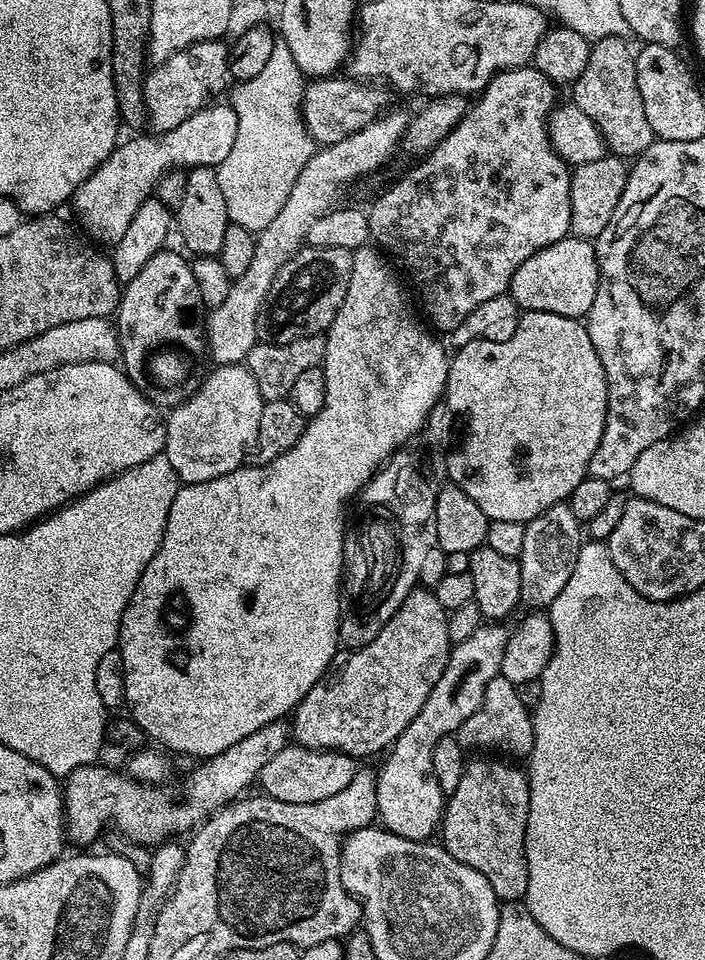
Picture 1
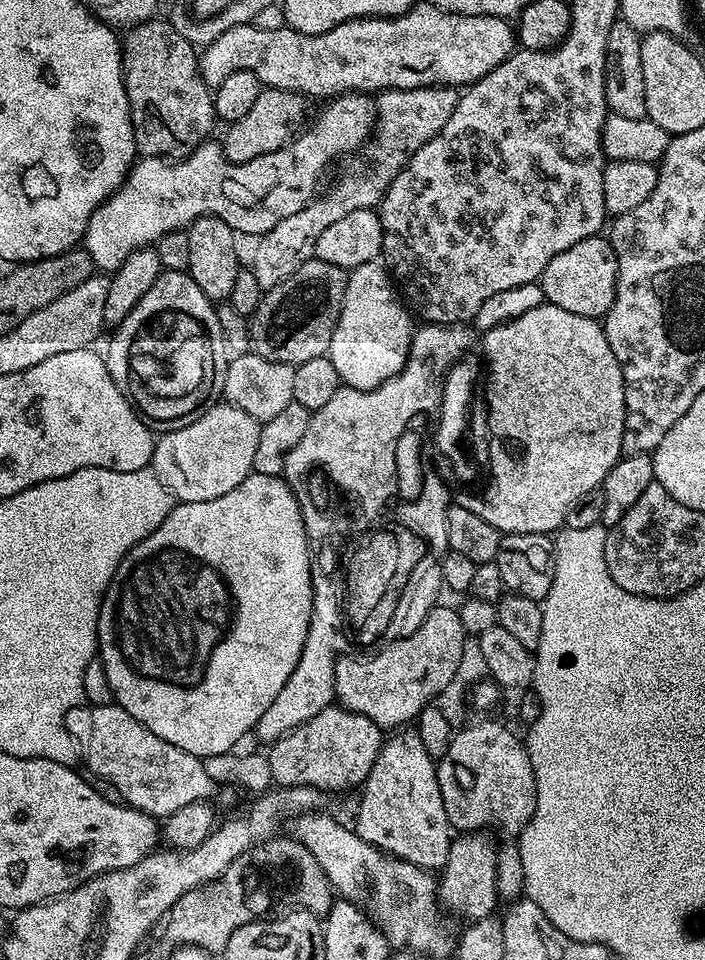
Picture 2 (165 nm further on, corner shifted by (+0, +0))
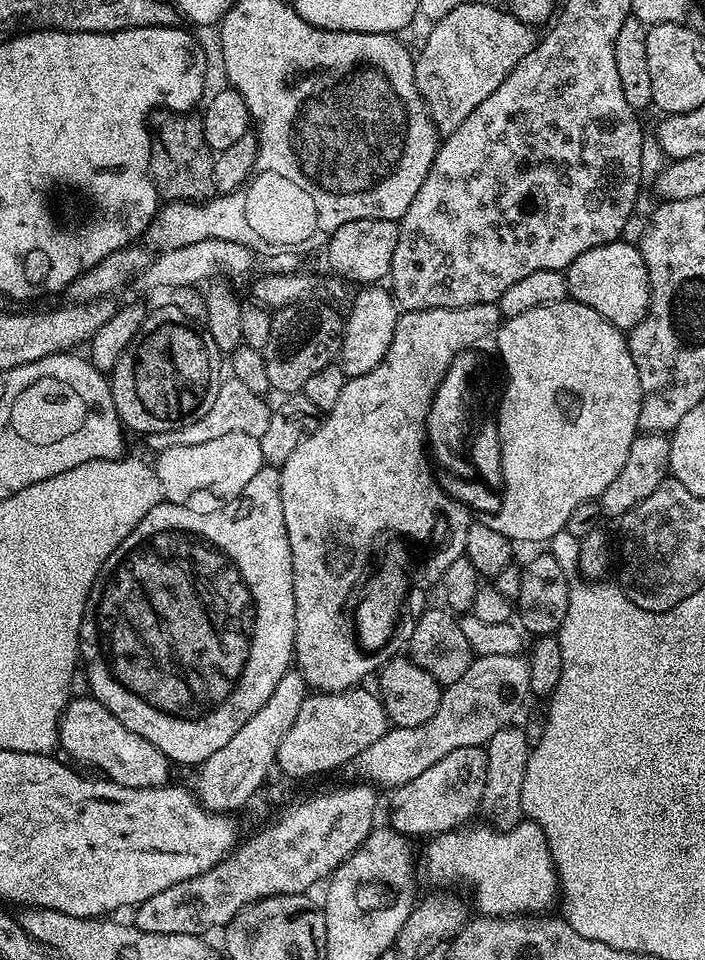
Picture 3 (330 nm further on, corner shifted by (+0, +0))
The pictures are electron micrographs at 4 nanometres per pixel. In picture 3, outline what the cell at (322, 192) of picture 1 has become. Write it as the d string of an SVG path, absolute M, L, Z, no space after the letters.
M465 2L462 6L454 6L450 14L446 14L442 19L435 21L431 25L428 37L424 40L424 45L420 48L420 53L415 53L414 59L414 82L418 86L420 96L424 100L424 105L428 107L428 113L432 115L432 123L435 124L437 133L447 134L453 132L479 104L490 98L502 82L506 82L506 74L534 50L538 39L538 32L533 25L518 22L503 7L495 8L492 4L472 4Z

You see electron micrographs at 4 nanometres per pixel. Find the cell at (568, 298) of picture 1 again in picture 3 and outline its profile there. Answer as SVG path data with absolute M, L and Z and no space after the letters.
M621 238L609 244L594 246L594 250L578 254L578 258L574 258L574 262L570 262L564 272L569 297L582 306L590 306L590 310L598 310L602 318L621 330L638 326L638 322L642 322L647 314L650 302L648 267L639 247L635 243L627 244L626 241Z

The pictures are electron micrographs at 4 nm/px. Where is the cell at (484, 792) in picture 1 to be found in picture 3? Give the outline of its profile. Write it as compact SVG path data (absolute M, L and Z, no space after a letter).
M485 749L454 750L454 754L446 754L446 758L434 762L434 766L418 774L418 778L410 778L410 782L391 789L387 823L409 838L453 832L455 828L465 827L473 819L471 816L478 812L482 786L486 786Z

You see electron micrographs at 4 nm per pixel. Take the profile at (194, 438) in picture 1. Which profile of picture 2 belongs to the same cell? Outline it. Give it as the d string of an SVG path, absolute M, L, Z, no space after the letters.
M227 402L217 403L216 407L209 408L208 413L202 418L198 418L198 422L190 422L190 426L182 426L173 432L165 432L155 441L152 450L151 471L156 473L157 478L162 482L162 486L166 486L166 490L171 492L173 497L179 503L189 504L190 502L210 502L210 498L222 498L222 494L230 494L230 490L234 490L234 486L238 486L248 476L253 475L252 463L254 462L254 450L258 450L258 434L260 433L261 422L255 420L245 410L237 408L233 404Z

